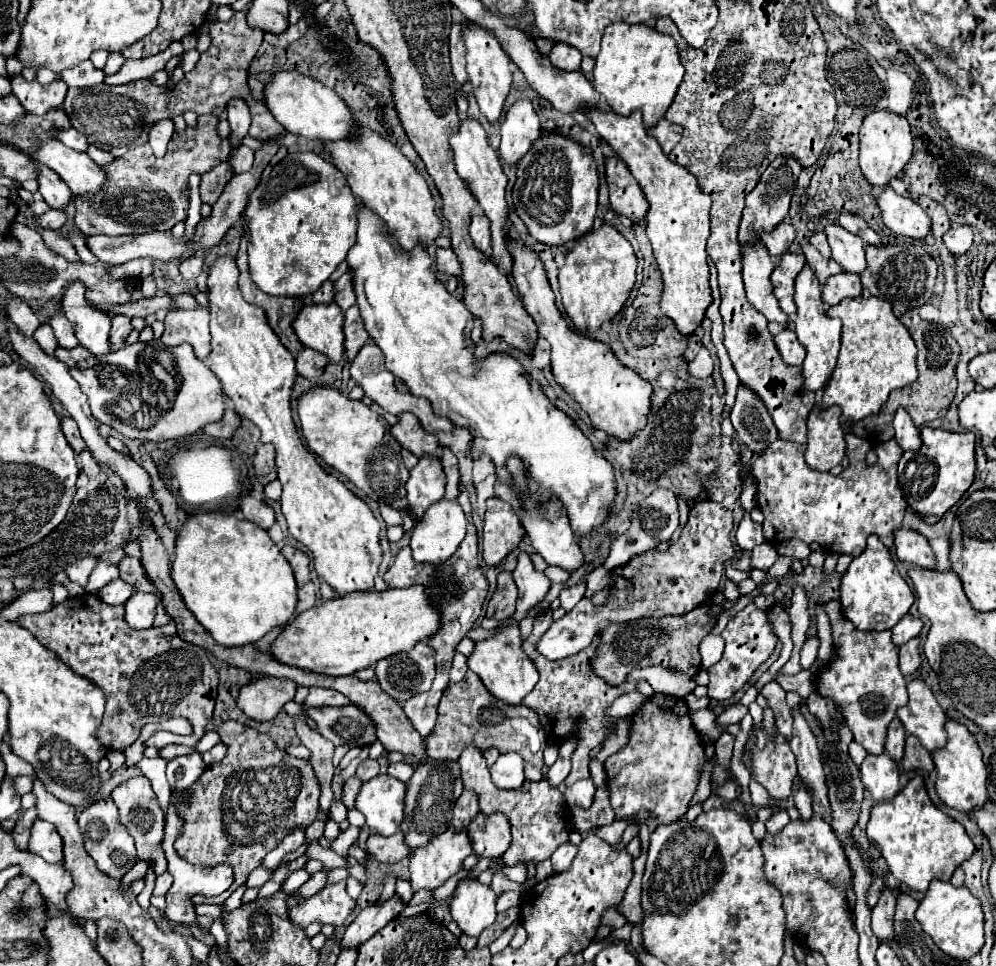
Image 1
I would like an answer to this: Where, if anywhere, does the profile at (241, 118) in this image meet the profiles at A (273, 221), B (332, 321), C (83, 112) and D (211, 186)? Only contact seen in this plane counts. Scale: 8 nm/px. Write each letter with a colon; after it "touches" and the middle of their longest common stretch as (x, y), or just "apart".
A: apart
B: apart
C: touches (248, 108)
D: apart

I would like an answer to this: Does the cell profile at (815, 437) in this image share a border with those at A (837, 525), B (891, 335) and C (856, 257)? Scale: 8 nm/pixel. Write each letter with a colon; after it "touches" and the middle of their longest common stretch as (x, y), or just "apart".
A: touches (807, 463)
B: touches (840, 414)
C: apart

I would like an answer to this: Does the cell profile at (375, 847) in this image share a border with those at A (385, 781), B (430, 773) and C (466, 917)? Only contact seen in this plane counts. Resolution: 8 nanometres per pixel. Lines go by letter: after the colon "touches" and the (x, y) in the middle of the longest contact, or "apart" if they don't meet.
A: touches (387, 835)
B: touches (404, 839)
C: apart

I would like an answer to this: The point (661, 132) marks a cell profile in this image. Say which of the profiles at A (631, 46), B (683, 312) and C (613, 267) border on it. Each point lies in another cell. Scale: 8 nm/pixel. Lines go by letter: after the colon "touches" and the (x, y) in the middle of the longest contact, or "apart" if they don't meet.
A: touches (656, 122)
B: touches (657, 142)
C: apart

